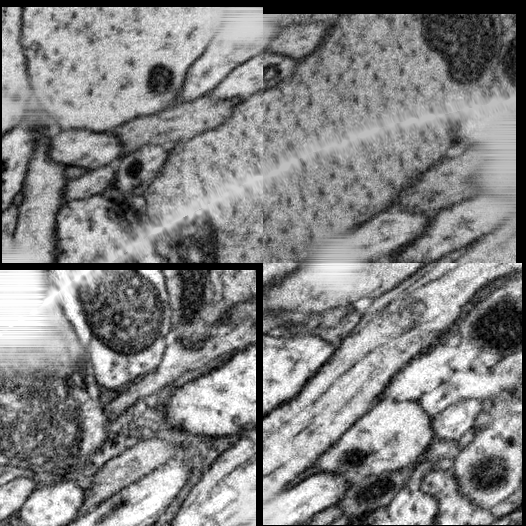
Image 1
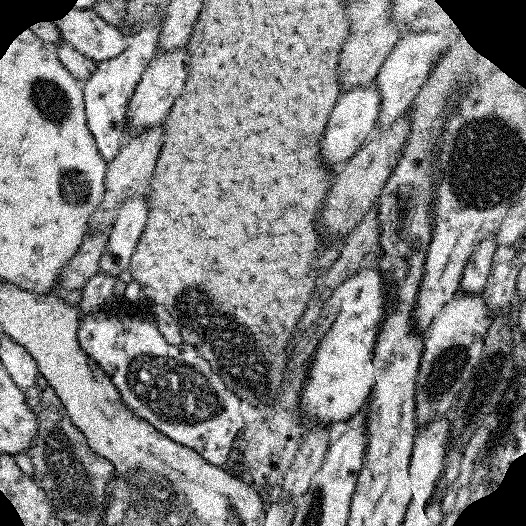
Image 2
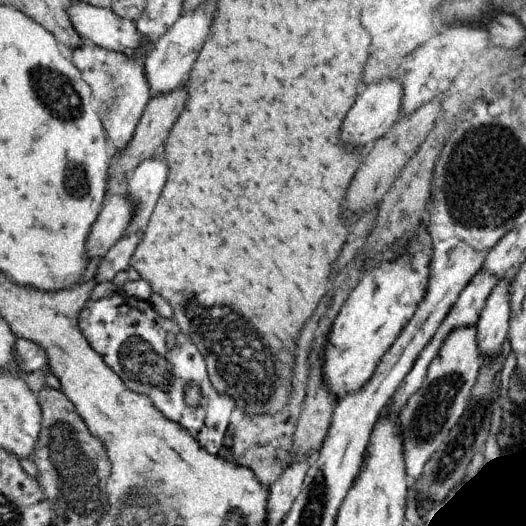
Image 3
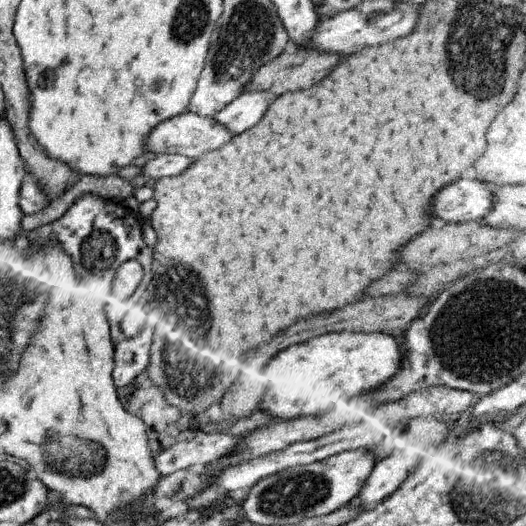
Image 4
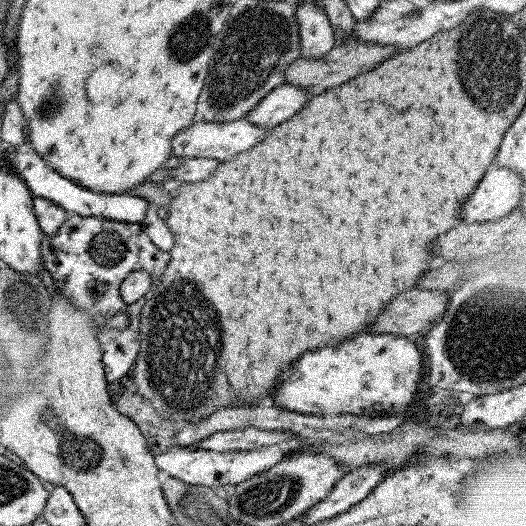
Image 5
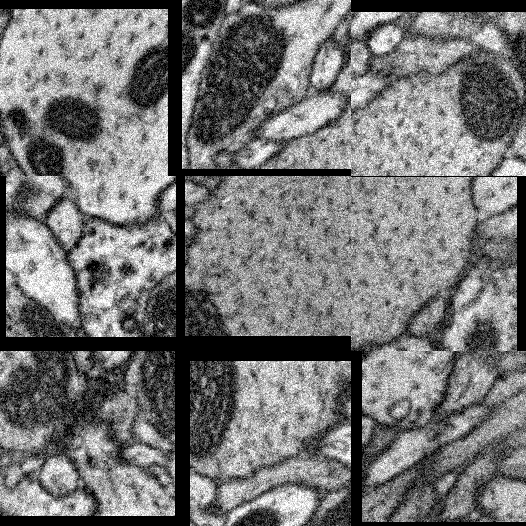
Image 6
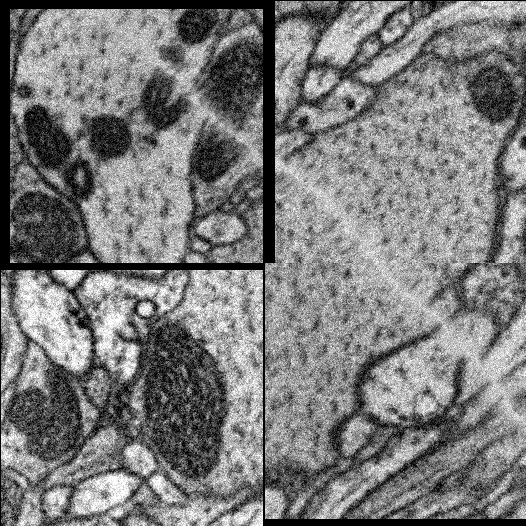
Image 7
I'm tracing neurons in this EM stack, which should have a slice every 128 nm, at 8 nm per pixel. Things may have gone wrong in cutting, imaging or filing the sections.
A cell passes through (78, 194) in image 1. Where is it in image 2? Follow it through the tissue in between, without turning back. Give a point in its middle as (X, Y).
(99, 288)

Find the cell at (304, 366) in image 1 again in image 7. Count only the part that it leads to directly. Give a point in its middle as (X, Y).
(414, 386)

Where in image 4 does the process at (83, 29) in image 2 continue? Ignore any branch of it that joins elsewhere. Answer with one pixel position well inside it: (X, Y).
(298, 14)

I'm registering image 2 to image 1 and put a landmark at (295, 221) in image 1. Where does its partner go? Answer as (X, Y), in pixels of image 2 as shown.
(261, 210)

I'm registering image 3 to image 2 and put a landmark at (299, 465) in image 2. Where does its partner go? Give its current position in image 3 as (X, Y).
(293, 456)

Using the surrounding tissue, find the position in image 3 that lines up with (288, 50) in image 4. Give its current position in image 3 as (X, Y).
(161, 78)

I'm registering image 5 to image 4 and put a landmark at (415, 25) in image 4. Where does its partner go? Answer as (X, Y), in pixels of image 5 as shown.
(423, 29)

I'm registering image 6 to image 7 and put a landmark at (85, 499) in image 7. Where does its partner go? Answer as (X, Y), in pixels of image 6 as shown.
(78, 476)

